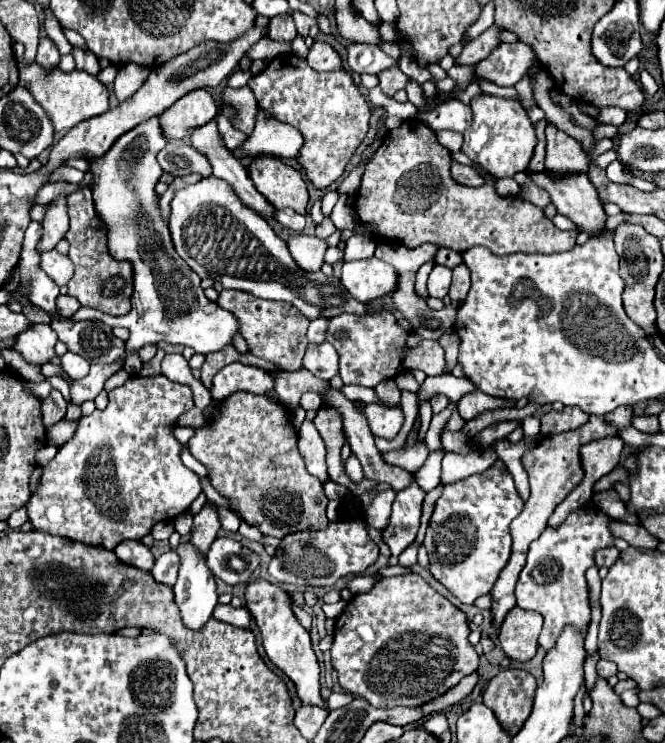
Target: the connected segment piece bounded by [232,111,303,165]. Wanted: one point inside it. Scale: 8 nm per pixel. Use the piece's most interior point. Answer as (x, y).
(271, 137)

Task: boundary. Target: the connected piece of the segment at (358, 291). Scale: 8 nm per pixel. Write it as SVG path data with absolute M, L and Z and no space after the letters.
M377 257L349 261L343 265L341 283L361 303L371 303L393 293L397 289L397 281L397 271Z

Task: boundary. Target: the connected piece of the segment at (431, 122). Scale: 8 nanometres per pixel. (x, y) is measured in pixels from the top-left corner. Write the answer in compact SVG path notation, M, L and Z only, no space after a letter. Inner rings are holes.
M445 99L441 105L437 105L437 109L429 113L421 113L417 117L423 123L427 123L433 131L451 129L463 133L465 127L471 125L471 107L457 99Z

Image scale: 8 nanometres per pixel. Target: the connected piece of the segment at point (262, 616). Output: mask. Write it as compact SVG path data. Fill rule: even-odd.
M255 579L245 589L245 607L255 617L255 623L261 631L261 641L267 657L271 663L281 669L297 689L297 697L301 705L313 705L327 709L327 701L321 697L321 685L319 685L319 663L315 657L315 651L311 647L309 633L301 627L297 617L291 609L291 597L281 587L269 583L267 579Z

